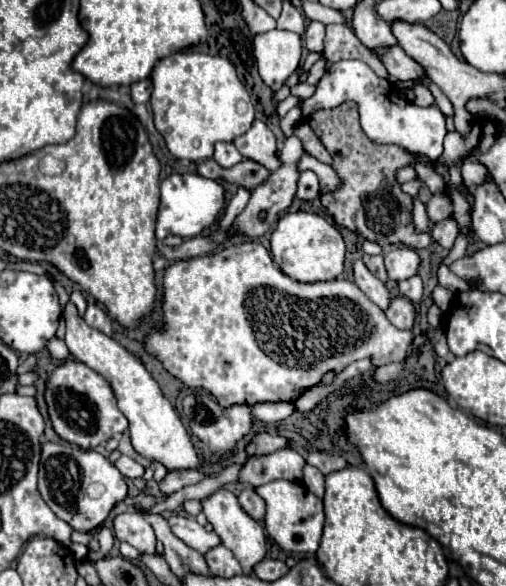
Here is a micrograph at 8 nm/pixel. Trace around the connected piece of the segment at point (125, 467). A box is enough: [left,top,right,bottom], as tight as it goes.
[114,456,144,480]

